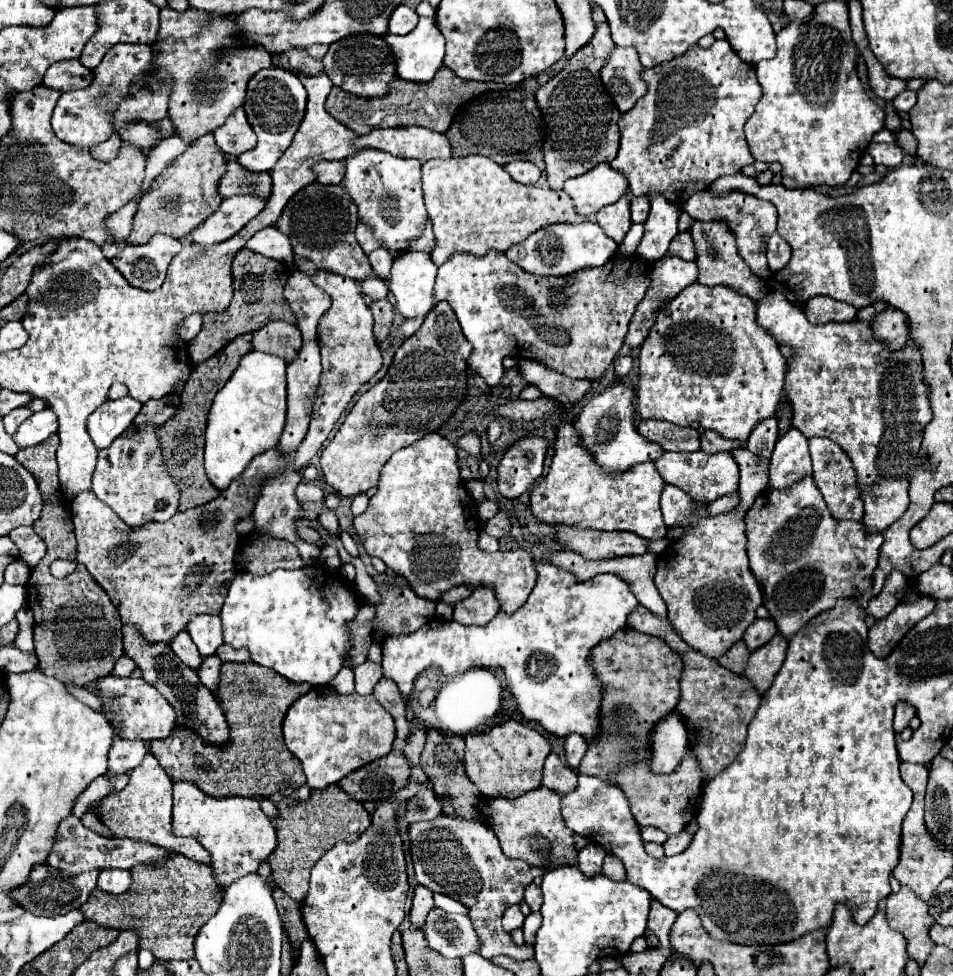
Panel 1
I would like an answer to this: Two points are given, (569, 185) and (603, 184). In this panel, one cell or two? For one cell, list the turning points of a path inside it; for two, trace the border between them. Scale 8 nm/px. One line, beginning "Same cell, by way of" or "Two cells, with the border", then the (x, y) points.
Same cell, by way of (586, 185)

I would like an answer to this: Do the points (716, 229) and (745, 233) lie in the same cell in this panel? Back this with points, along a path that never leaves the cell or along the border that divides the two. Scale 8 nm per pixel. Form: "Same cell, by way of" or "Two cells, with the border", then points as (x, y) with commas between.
Two cells, with the border (695, 221), (707, 222), (713, 219), (724, 219), (735, 234), (740, 256), (744, 258), (750, 270), (758, 278), (768, 282)

